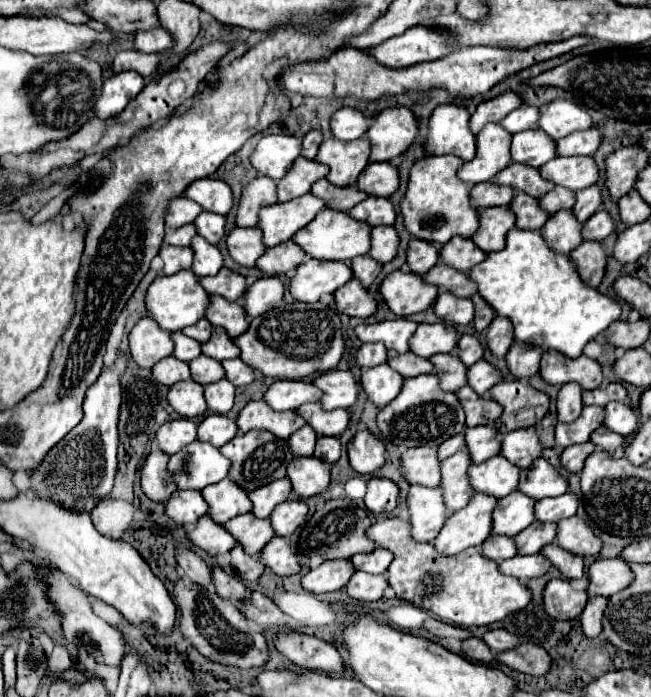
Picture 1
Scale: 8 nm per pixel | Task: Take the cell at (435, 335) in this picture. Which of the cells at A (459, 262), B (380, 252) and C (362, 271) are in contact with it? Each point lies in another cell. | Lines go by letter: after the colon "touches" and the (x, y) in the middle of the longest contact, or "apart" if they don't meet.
A: apart
B: apart
C: apart

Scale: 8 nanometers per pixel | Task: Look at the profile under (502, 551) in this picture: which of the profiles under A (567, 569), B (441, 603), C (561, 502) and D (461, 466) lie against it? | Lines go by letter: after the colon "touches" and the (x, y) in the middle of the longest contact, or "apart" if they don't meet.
A: apart
B: touches (487, 556)
C: apart
D: apart

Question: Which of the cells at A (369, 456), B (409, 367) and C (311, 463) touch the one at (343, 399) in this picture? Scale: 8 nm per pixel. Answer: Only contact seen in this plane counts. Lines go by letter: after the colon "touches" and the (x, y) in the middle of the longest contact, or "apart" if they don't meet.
A: apart
B: apart
C: apart

